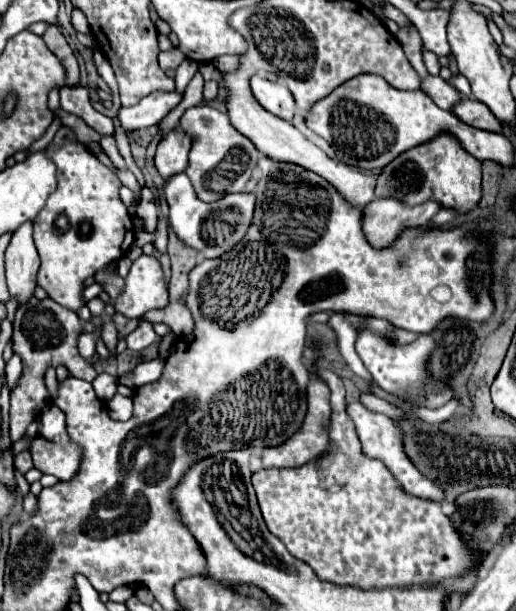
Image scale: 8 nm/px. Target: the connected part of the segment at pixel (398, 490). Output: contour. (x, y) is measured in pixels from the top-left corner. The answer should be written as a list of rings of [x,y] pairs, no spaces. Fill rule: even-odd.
[[[317,369],[317,375],[331,389],[331,423],[329,423],[329,447],[333,447],[333,465],[329,465],[329,453],[319,461],[305,463],[293,469],[261,469],[253,475],[253,487],[269,531],[279,537],[287,551],[309,563],[319,579],[353,585],[359,589],[379,587],[403,587],[415,583],[437,583],[439,579],[457,577],[477,565],[477,555],[467,551],[461,535],[455,531],[451,519],[441,513],[441,503],[429,499],[413,499],[407,495],[395,477],[379,459],[367,459],[363,455],[355,425],[347,415],[343,381],[327,369]]]

